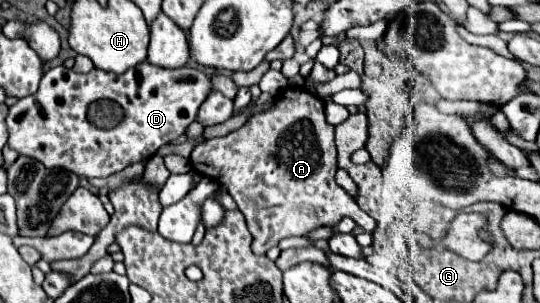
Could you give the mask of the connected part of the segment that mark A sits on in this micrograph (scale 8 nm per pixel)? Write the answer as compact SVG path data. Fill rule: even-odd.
M289 87L277 97L277 105L267 113L255 113L241 129L229 133L227 137L217 137L203 141L191 153L191 165L203 177L211 177L221 183L221 187L235 199L237 207L245 215L247 229L253 237L253 253L265 255L281 239L293 235L305 235L317 227L331 227L343 217L351 217L367 233L375 231L375 221L357 207L355 199L347 195L337 183L337 149L333 141L333 131L325 121L325 103L321 97L307 89Z

